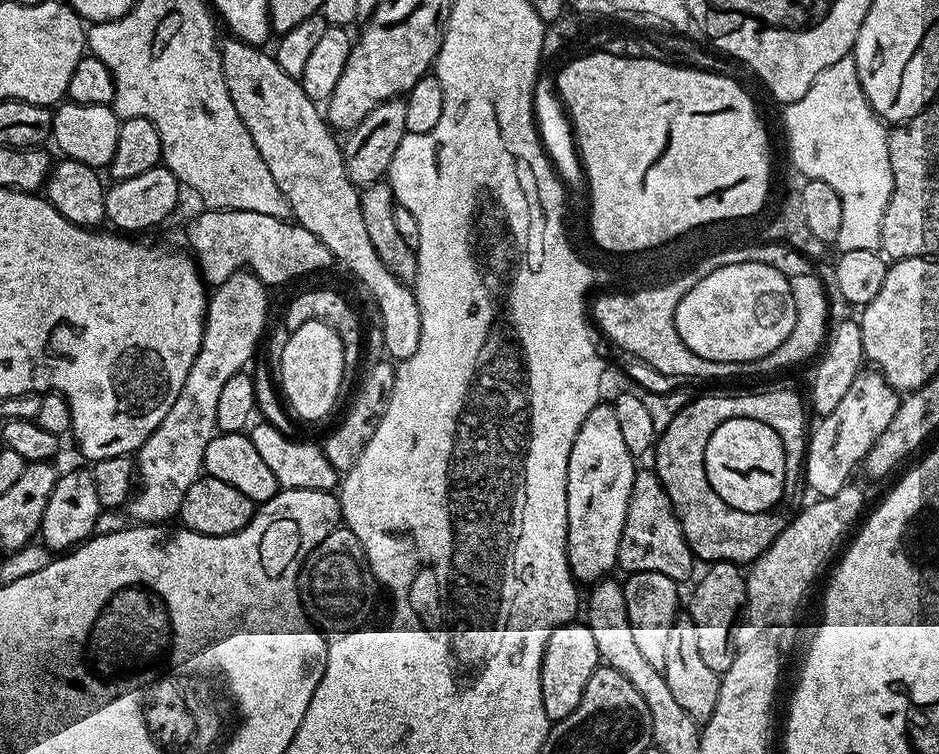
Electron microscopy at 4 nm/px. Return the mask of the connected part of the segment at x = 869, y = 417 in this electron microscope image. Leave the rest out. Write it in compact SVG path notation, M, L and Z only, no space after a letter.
M860 371L850 385L850 390L846 390L844 397L839 400L838 407L823 416L817 428L815 425L811 429L802 476L803 479L808 479L808 484L816 491L817 497L838 494L838 490L842 490L842 486L853 479L852 471L855 468L857 471L863 465L870 446L874 446L874 442L882 438L901 399L901 393L891 388L879 372Z

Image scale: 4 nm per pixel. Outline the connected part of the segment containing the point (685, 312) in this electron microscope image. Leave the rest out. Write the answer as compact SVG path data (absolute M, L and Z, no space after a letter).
M742 262L731 268L713 268L708 276L699 277L688 289L688 293L678 302L676 307L676 329L690 350L699 356L707 356L714 362L730 362L731 364L747 364L750 358L763 358L786 338L790 338L790 330L794 330L796 307L792 293L792 281L780 275L778 270L765 268L758 262Z

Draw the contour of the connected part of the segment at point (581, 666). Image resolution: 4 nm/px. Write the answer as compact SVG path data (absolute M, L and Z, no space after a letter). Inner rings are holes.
M576 623L560 624L552 629L542 658L542 706L546 706L546 714L552 722L566 718L566 714L574 714L584 697L586 682L590 682L602 664L594 634L590 634L587 623Z

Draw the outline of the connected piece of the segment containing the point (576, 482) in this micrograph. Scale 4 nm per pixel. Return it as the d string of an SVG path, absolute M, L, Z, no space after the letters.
M601 402L586 414L586 422L574 438L568 463L568 565L573 578L581 585L591 586L597 580L605 579L608 572L618 564L618 550L622 538L622 526L626 522L626 510L630 502L630 490L638 471L637 461L626 450L626 441L622 439L622 429L618 427L618 414L614 414L612 404Z

